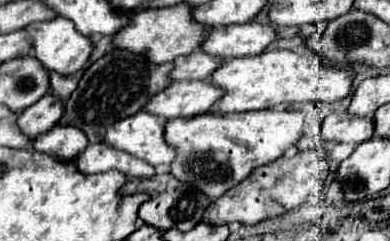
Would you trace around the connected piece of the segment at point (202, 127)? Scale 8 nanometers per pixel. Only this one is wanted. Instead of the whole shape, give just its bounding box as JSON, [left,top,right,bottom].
[166,111,302,199]

